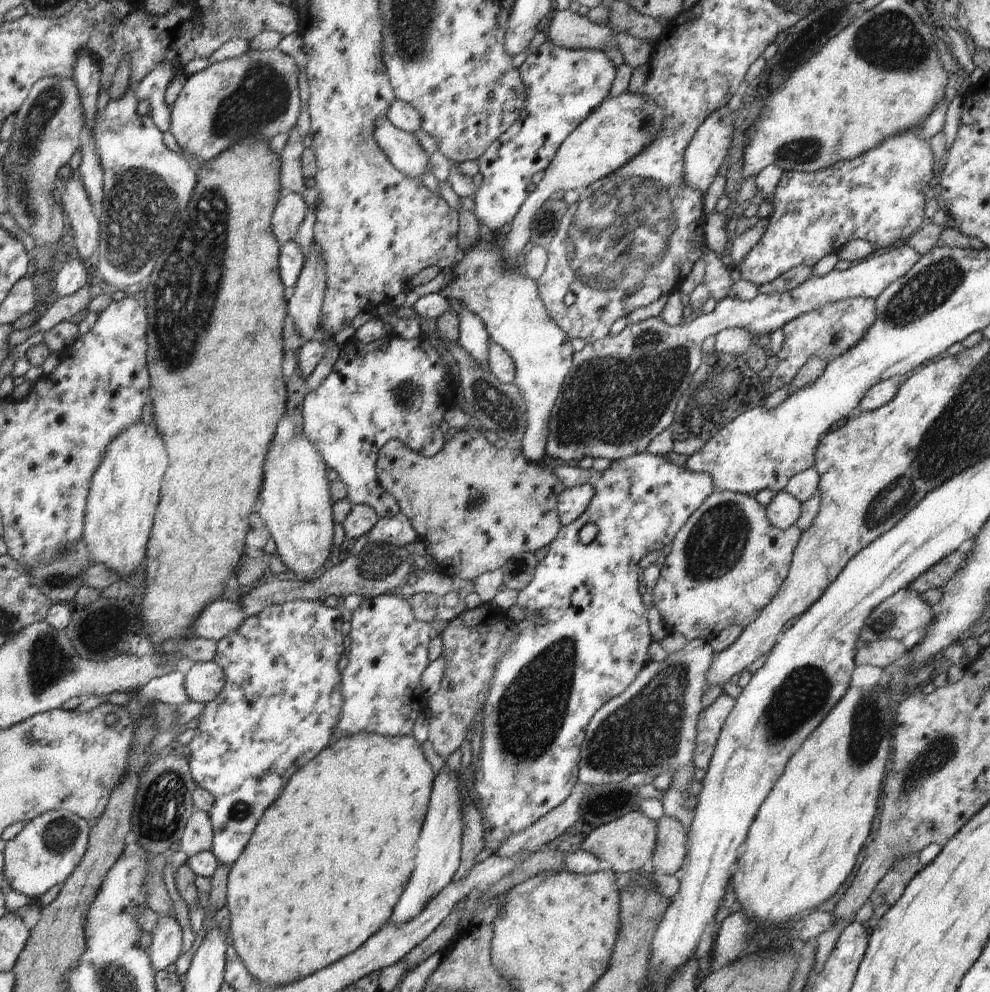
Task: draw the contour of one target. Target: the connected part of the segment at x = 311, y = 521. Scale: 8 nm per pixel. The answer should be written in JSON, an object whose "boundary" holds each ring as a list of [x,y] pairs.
{"boundary":[[[304,434],[293,435],[288,442],[280,444],[276,441],[278,436],[270,441],[265,461],[263,462],[263,485],[259,494],[259,504],[256,511],[266,523],[276,548],[285,565],[293,570],[297,576],[303,574],[307,580],[330,556],[333,538],[333,502],[330,499],[330,482],[326,474],[326,463],[316,450],[315,444]]]}

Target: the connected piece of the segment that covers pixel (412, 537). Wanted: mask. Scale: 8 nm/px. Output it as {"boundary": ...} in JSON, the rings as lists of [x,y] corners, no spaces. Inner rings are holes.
{"boundary":[[[402,513],[390,518],[379,518],[369,532],[370,543],[388,543],[408,546],[420,540],[421,533],[414,530],[412,523]]]}

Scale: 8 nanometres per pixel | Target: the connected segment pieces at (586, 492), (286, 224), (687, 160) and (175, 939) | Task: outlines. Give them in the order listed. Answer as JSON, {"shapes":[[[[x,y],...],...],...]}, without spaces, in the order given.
{"shapes":[[[[590,485],[566,487],[558,495],[557,509],[562,525],[574,522],[588,508],[593,497],[593,488]]],[[[281,193],[271,218],[275,237],[281,244],[293,240],[305,219],[307,210],[307,204],[298,193]]],[[[728,106],[719,108],[704,119],[690,139],[684,153],[684,178],[694,189],[704,192],[718,175],[722,162],[727,158],[733,139],[734,112]]],[[[158,915],[152,933],[152,944],[147,950],[152,966],[157,971],[166,971],[182,952],[182,929],[175,916]]]]}

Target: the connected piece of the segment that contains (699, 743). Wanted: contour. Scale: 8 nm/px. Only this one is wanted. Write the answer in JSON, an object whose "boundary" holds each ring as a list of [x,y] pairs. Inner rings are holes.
{"boundary":[[[722,692],[713,704],[701,711],[693,756],[695,768],[707,770],[709,767],[721,728],[735,704],[736,701],[732,697]]]}

